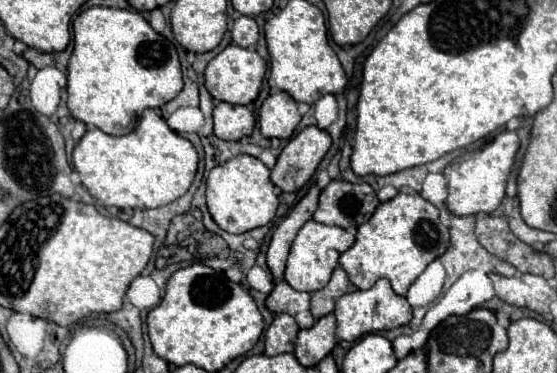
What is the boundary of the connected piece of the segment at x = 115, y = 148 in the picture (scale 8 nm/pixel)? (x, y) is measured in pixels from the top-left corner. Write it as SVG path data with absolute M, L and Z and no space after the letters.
M147 108L141 114L139 126L125 136L109 136L99 128L89 128L75 144L71 162L83 186L105 206L159 208L189 190L199 156L187 138L173 132L163 116Z

